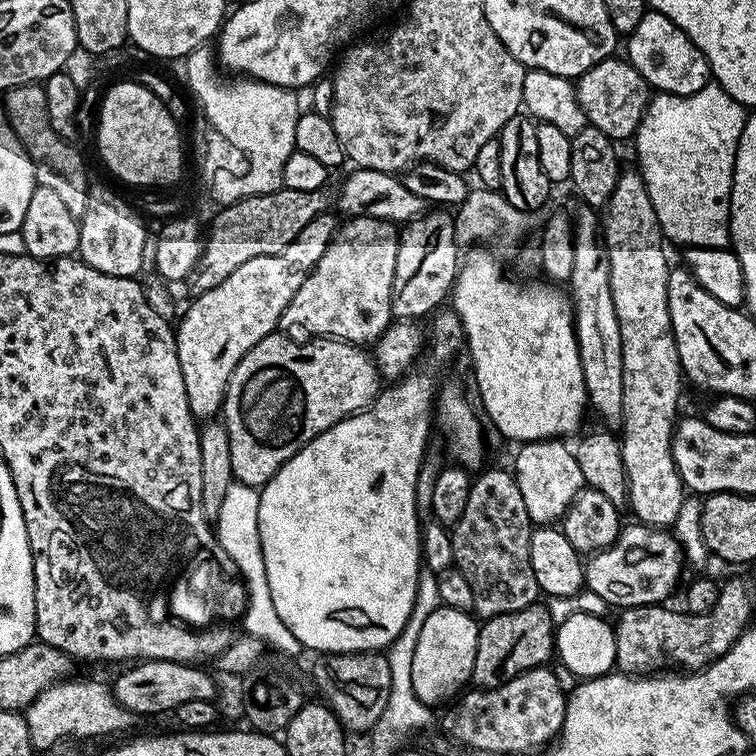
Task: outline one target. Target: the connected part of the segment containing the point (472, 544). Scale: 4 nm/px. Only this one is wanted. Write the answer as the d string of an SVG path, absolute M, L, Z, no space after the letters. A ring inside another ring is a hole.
M500 468L485 470L473 479L469 501L466 502L462 517L451 529L454 566L465 575L466 582L474 593L473 613L482 620L526 609L537 603L540 596L537 579L534 578L533 567L530 566L530 538L534 525L527 513L522 490L519 490L516 477L511 471L506 472Z

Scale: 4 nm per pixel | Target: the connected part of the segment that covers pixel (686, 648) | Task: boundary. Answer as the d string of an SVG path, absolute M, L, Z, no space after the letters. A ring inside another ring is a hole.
M744 580L723 581L719 585L717 602L710 611L680 612L671 612L668 606L623 609L619 613L620 621L614 624L615 667L624 674L656 674L667 669L664 668L667 664L672 670L699 670L713 664L732 649L734 642L738 642L740 635L753 623L752 592Z

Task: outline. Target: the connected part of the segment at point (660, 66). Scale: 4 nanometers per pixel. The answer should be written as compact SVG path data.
M645 11L642 22L638 22L638 26L627 33L626 40L626 58L632 63L634 70L638 70L642 78L646 78L648 87L656 92L689 96L702 90L712 80L712 71L702 50L698 50L698 46L690 42L688 35L660 12Z

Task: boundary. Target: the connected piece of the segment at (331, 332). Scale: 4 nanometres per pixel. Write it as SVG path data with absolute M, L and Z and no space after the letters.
M354 216L347 222L349 224L341 223L339 225L336 235L332 237L332 240L326 246L322 258L318 258L318 262L312 267L312 273L308 275L306 282L302 282L302 286L298 290L298 294L294 294L290 306L286 306L286 310L280 319L279 327L284 330L292 330L288 328L301 328L302 331L308 332L304 334L307 334L312 338L346 340L349 344L368 346L379 340L380 335L383 334L388 328L388 325L393 323L394 320L392 315L392 283L394 282L394 266L398 262L398 246L400 245L400 238L397 225L393 224L390 220L379 220L378 218L370 218L369 216Z

